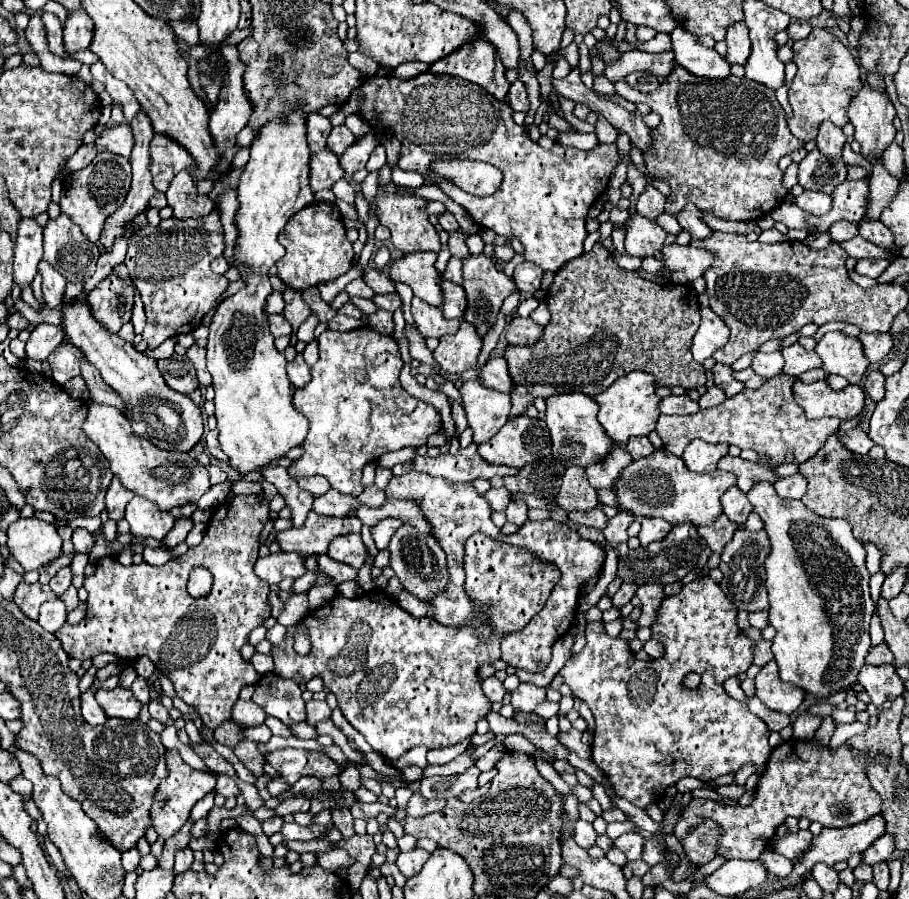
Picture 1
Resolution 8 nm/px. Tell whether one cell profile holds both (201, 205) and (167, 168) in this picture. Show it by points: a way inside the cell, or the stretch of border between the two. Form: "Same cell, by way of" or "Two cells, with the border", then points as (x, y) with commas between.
Two cells, with the border (164, 193), (167, 192), (169, 186), (171, 185), (171, 182), (173, 181), (173, 178), (177, 174), (179, 174), (179, 172), (187, 171)

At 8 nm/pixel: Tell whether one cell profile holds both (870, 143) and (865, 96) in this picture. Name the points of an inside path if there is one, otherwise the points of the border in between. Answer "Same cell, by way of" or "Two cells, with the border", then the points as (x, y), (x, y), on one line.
Same cell, by way of (875, 115)

